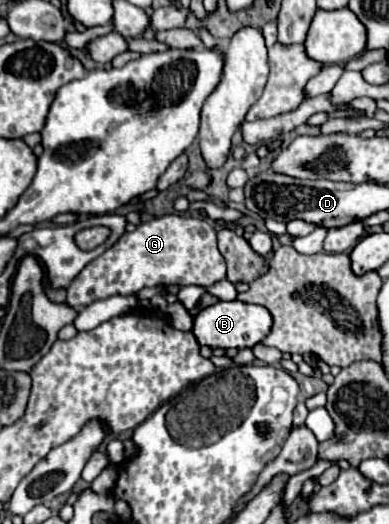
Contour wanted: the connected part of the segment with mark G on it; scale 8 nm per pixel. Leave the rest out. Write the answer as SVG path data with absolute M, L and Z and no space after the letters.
M169 214L139 224L135 232L125 232L111 248L89 262L89 266L85 266L69 284L67 306L79 310L95 300L103 300L113 294L133 294L145 286L157 284L195 284L209 288L225 278L225 270L225 258L217 250L215 228L201 218Z

